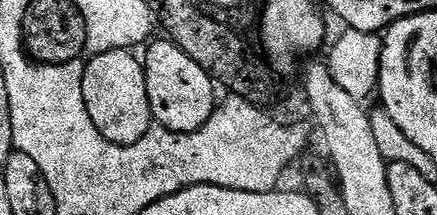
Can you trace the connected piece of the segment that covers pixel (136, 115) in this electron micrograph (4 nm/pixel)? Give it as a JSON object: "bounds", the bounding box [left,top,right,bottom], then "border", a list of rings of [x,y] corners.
{"bounds":[83,50,153,146],"border":[[[114,50],[104,54],[96,54],[83,67],[83,95],[85,108],[89,112],[89,120],[101,132],[105,140],[115,146],[132,146],[137,144],[151,131],[153,119],[149,108],[149,92],[145,88],[145,72],[143,63],[138,57],[134,58],[131,50]]]}

